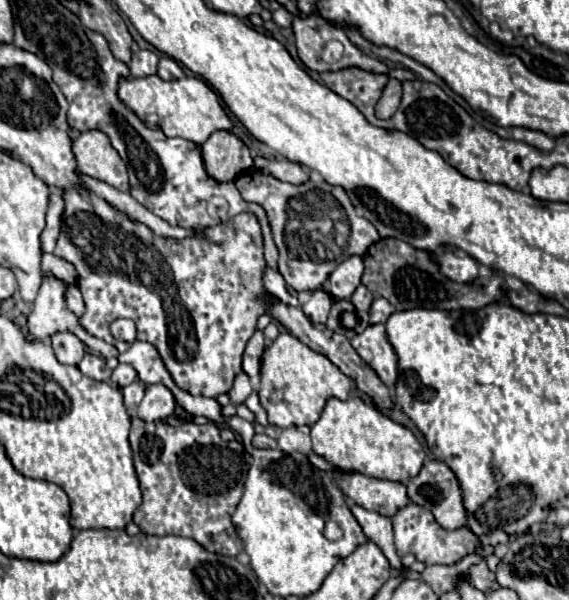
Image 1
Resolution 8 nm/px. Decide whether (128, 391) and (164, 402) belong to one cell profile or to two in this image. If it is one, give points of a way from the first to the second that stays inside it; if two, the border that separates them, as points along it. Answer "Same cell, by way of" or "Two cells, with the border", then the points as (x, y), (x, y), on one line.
Two cells, with the border (136, 417), (137, 408), (139, 407), (141, 400), (143, 400), (144, 398), (146, 385)

